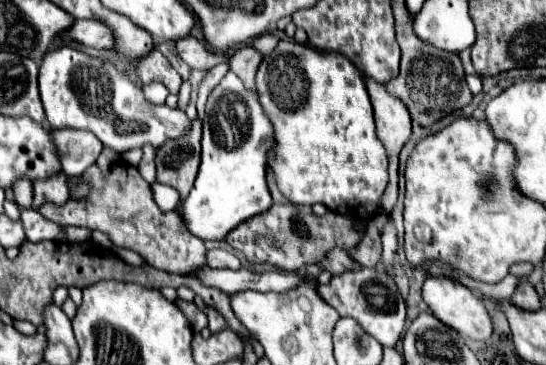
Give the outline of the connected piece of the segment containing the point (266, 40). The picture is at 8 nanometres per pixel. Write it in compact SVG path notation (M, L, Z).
M264 33L260 39L254 39L250 45L252 45L254 49L258 49L258 51L266 57L266 53L270 53L270 51L276 47L278 41L280 41L280 37L278 37L276 33Z

